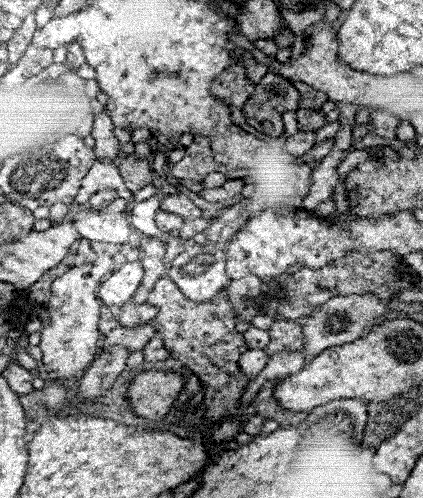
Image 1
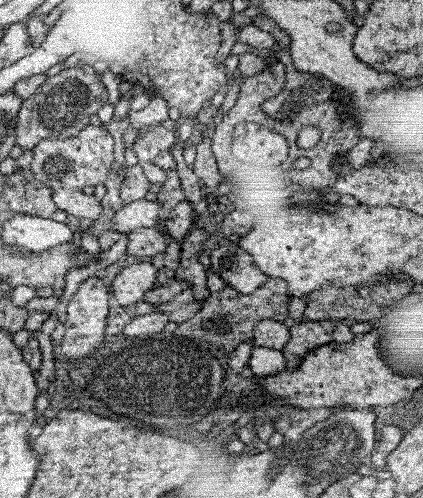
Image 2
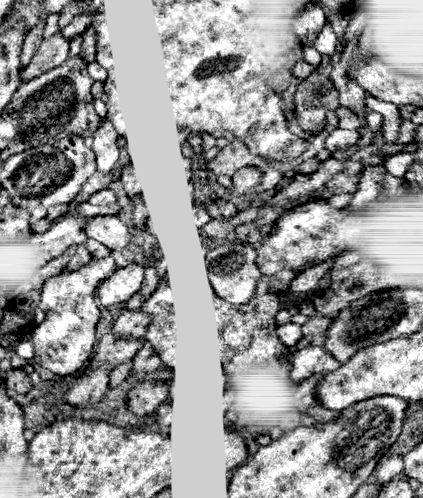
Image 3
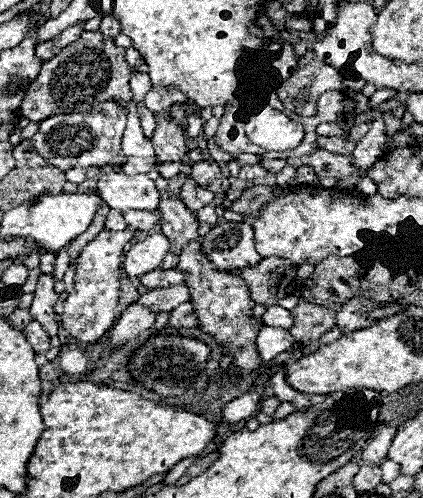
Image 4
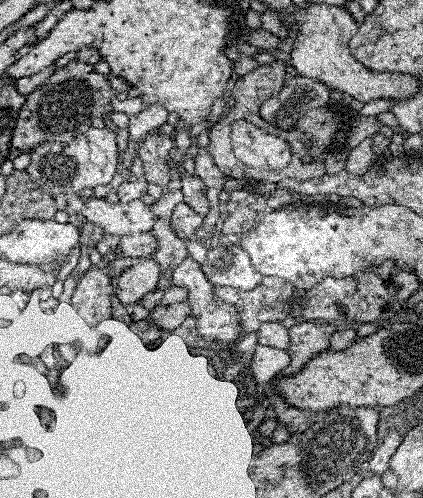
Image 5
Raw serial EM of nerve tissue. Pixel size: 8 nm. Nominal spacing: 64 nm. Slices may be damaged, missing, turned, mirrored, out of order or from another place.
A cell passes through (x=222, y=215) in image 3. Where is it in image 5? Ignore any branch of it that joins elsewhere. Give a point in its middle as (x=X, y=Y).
(x=195, y=193)

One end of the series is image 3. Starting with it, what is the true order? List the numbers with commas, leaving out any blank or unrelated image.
3, 1, 4, 5, 2

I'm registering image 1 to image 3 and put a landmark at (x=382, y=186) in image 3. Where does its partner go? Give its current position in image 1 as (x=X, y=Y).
(x=324, y=191)

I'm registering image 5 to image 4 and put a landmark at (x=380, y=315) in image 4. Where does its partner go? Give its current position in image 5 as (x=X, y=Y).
(x=376, y=331)

